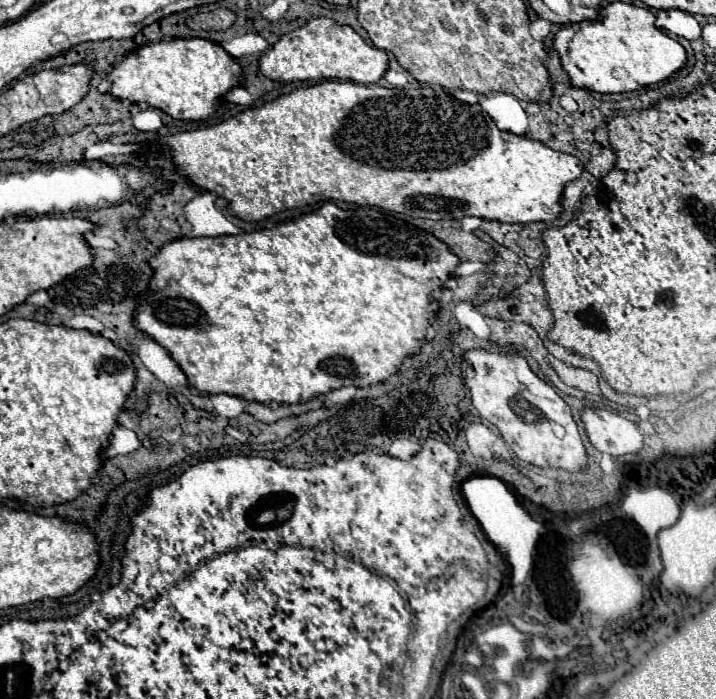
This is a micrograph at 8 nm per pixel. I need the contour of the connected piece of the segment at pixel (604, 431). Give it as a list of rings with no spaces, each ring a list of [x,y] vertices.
[[[584,409],[582,421],[588,439],[600,453],[620,457],[636,453],[644,445],[644,435],[638,425],[616,413],[604,409]]]

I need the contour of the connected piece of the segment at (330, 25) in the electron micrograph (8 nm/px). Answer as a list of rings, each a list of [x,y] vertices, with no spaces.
[[[318,17],[304,27],[282,35],[266,53],[260,57],[260,73],[268,79],[282,83],[320,83],[330,79],[376,83],[388,69],[388,53],[368,45],[352,27],[336,25],[332,19]]]

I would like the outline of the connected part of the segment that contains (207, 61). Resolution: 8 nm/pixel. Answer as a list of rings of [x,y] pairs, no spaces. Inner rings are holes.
[[[200,37],[148,43],[128,53],[126,59],[108,73],[108,81],[112,83],[110,95],[156,107],[180,121],[200,121],[214,115],[222,97],[242,85],[242,79],[244,75],[238,61],[218,43]]]

